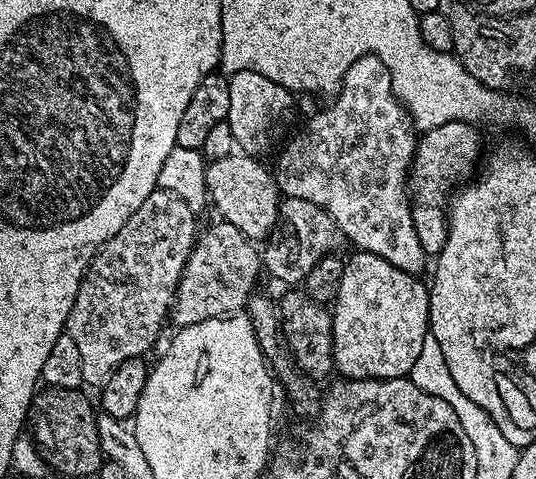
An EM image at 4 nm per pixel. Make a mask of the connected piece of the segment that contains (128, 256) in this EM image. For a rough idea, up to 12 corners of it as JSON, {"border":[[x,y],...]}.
{"border":[[155,189],[89,262],[65,322],[83,384],[148,356],[199,234]]}

